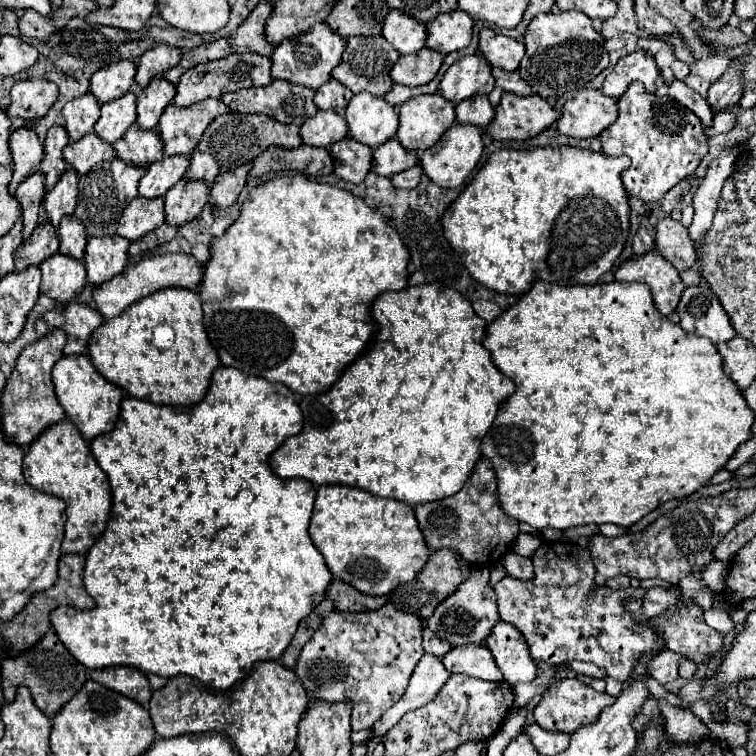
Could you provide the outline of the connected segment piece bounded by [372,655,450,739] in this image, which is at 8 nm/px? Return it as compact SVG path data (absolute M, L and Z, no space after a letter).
M424 655L420 659L420 663L416 665L410 685L408 685L406 693L402 695L402 699L398 703L394 703L394 707L390 707L382 715L382 719L378 719L374 723L374 727L372 727L372 731L376 735L374 739L382 737L390 727L394 727L406 711L426 705L436 695L436 691L440 691L440 687L446 683L448 677L450 677L450 673L444 669L440 659L436 659L434 655Z

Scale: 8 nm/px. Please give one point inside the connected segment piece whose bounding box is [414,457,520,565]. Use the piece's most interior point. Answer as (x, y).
(471, 523)

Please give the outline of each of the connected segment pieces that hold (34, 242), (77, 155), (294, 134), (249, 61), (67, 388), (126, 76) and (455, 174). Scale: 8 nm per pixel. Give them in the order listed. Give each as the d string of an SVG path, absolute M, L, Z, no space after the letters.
M42 221L36 231L16 249L16 271L26 269L28 265L40 265L44 259L58 253L60 239L50 221Z
M94 131L84 135L78 141L70 141L64 147L64 159L80 173L88 173L96 163L100 161L112 161L116 157L116 151L110 143L104 143Z
M228 111L224 115L218 115L208 125L208 131L204 131L196 151L192 153L190 167L188 167L184 177L186 179L204 179L208 185L212 185L216 175L230 171L230 169L236 169L242 163L252 161L270 145L278 145L284 149L294 149L294 147L302 145L298 127L296 125L284 125L272 117L266 117L266 115L246 115L246 113Z
M232 53L232 55L222 57L218 61L200 63L200 65L194 65L192 69L188 69L180 77L180 83L176 85L174 103L180 107L188 107L188 105L194 105L206 97L220 99L228 91L236 91L242 87L264 87L270 81L272 81L270 57L264 57L258 53Z
M66 355L52 367L52 381L56 389L56 397L66 411L66 417L80 429L86 441L112 431L116 423L116 415L120 411L120 401L124 399L124 391L102 379L100 373L92 367L88 355Z
M132 59L114 61L92 75L90 91L100 103L108 103L118 95L124 95L134 85L134 75L136 63Z
M454 123L444 135L442 141L438 139L436 145L432 145L428 151L420 153L420 165L424 173L430 177L432 183L446 187L446 189L456 189L464 183L464 179L470 175L470 171L476 167L476 163L482 157L482 129L474 125L460 125Z

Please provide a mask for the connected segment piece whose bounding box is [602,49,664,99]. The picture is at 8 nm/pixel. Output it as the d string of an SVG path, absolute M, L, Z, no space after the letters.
M638 49L626 57L622 57L616 67L610 71L610 75L604 79L604 87L602 93L608 97L618 99L630 83L642 83L646 87L648 93L654 93L658 87L664 85L660 71L656 67L656 61L652 55L648 55L646 51Z

